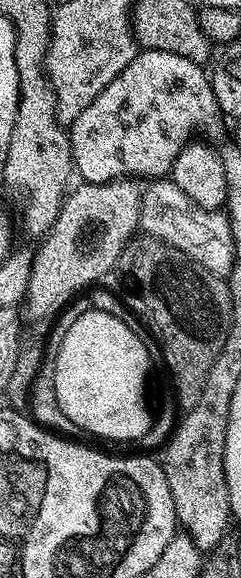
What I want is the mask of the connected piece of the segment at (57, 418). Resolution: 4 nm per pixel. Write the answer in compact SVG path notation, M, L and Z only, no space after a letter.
M100 289L89 290L87 293L73 299L63 311L55 316L54 322L56 324L48 331L48 344L46 342L43 344L42 354L40 356L40 368L32 382L32 393L28 396L28 407L30 408L32 422L37 423L45 431L51 431L73 441L83 440L86 433L81 427L74 425L74 421L70 421L70 417L66 417L66 413L62 413L62 409L58 405L58 397L54 393L54 365L58 357L58 349L62 345L62 337L66 337L70 325L74 325L74 321L78 321L78 317L82 313L86 313L87 311L101 311L102 313L110 313L110 317L123 319L126 325L130 325L130 329L134 329L134 333L138 333L142 337L148 335L148 330L144 322L128 309L127 305L124 304L123 298L115 290L112 290L113 292L96 290Z

